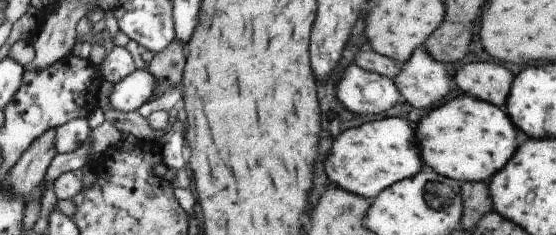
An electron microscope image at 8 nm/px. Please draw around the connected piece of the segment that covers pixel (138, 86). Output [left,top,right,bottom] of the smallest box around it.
[108,67,158,112]

